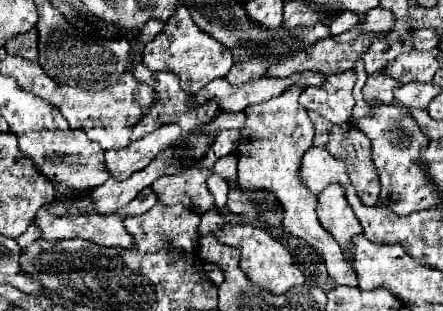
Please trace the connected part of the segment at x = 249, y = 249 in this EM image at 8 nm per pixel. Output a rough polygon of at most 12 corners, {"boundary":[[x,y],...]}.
{"boundary":[[202,214],[200,236],[242,248],[242,272],[270,294],[306,282],[266,230]]}

